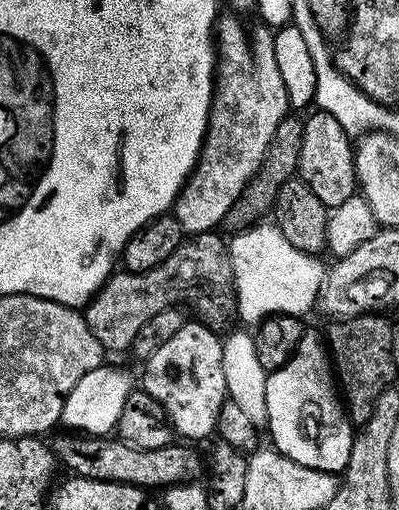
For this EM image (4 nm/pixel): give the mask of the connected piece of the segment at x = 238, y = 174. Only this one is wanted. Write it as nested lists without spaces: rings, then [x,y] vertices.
[[[218,17],[215,23],[215,85],[213,102],[209,105],[209,127],[205,129],[205,140],[201,143],[201,154],[197,164],[185,181],[185,186],[177,194],[177,201],[171,207],[174,218],[179,220],[186,235],[207,234],[222,225],[228,210],[239,200],[245,187],[256,176],[257,169],[263,164],[268,146],[275,136],[280,122],[290,113],[291,107],[283,76],[279,76],[279,64],[275,62],[274,31],[264,24],[257,24],[253,39],[241,27],[242,19]]]

